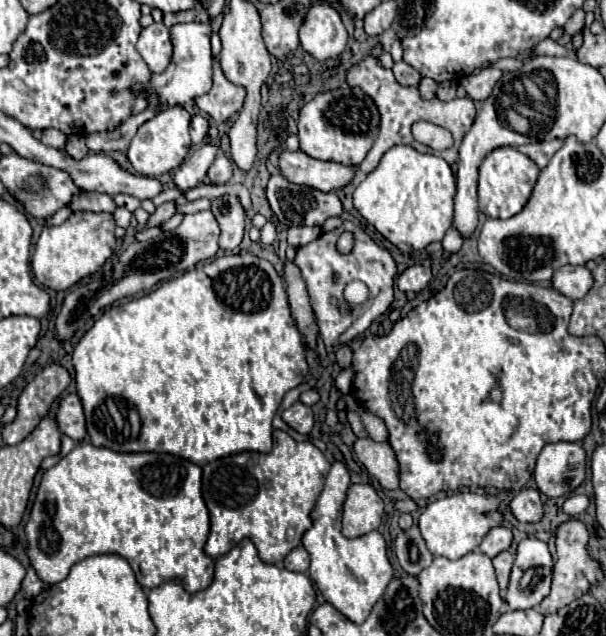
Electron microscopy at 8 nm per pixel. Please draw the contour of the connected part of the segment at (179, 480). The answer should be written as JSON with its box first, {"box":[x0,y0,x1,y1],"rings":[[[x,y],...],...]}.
{"box":[25,443,215,593],"rings":[[[89,443],[85,445],[77,445],[71,453],[67,453],[65,457],[59,459],[57,465],[53,465],[51,469],[47,469],[43,473],[43,479],[41,479],[41,485],[37,489],[37,495],[35,495],[35,501],[33,501],[33,507],[31,507],[31,515],[29,515],[29,521],[25,525],[25,537],[27,537],[27,557],[31,561],[31,567],[35,569],[37,577],[45,583],[45,585],[53,585],[57,581],[63,581],[69,573],[69,569],[85,559],[85,557],[91,557],[91,555],[99,555],[99,553],[117,553],[121,557],[125,557],[131,565],[131,569],[135,571],[135,577],[137,577],[137,583],[143,587],[143,589],[153,589],[161,583],[167,583],[167,581],[173,581],[173,579],[179,579],[183,589],[187,593],[197,593],[201,589],[205,589],[205,585],[209,585],[209,581],[213,579],[213,569],[215,569],[215,563],[209,555],[205,555],[203,551],[203,545],[207,541],[207,535],[209,535],[209,511],[205,507],[205,501],[201,497],[201,467],[191,463],[191,461],[185,461],[181,457],[173,457],[173,455],[157,455],[157,453],[113,453],[111,449],[97,449]]]}

